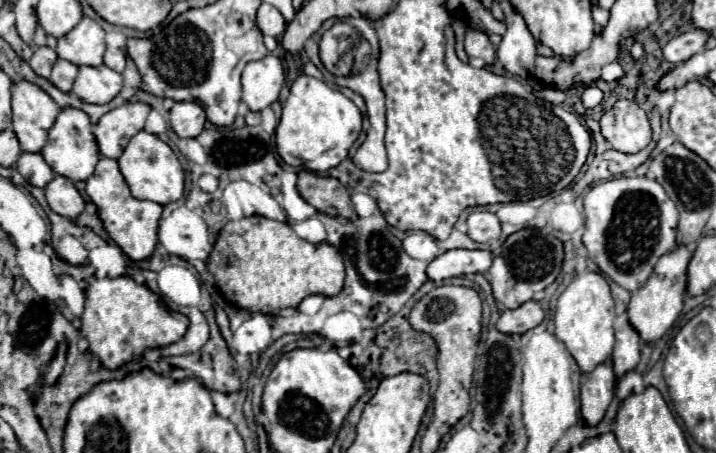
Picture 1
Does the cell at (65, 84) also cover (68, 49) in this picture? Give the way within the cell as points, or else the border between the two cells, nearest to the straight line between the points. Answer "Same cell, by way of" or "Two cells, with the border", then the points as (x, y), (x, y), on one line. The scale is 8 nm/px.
Two cells, with the border (59, 59), (68, 60), (68, 62), (72, 62), (72, 64), (75, 64), (78, 67)

